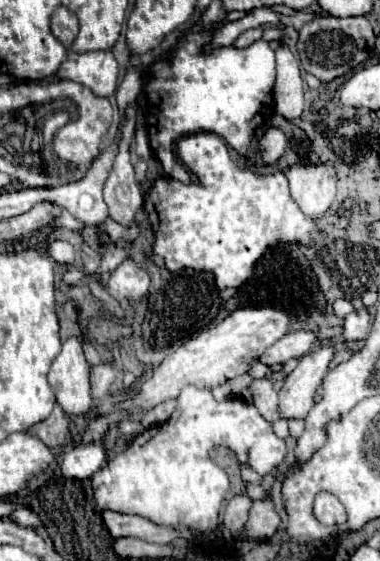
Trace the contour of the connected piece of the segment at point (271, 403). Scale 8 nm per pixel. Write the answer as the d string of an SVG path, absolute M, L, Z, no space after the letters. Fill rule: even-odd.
M261 378L261 380L253 380L249 386L249 390L253 392L253 404L271 422L281 418L281 414L277 412L279 400L277 400L277 390L273 388L273 382L275 382L273 378Z

